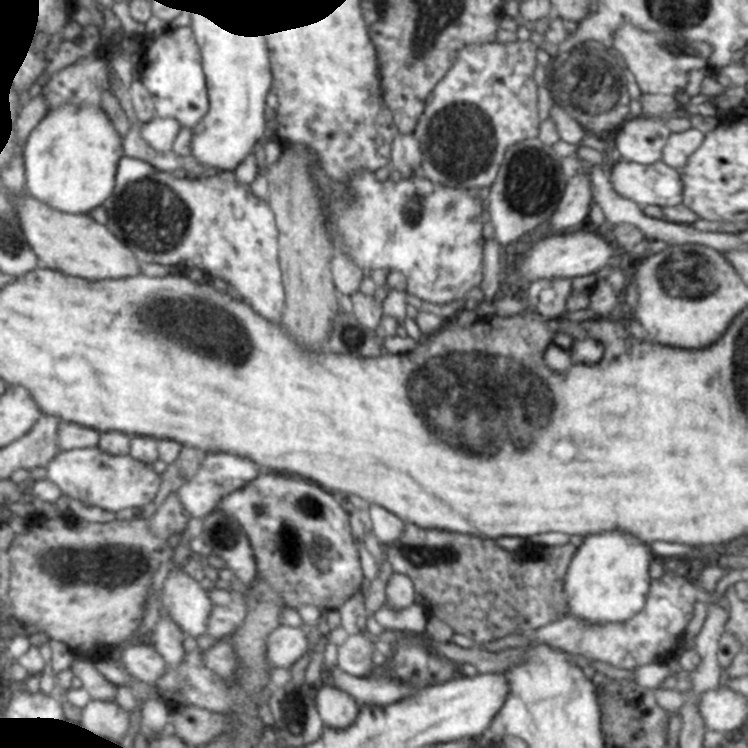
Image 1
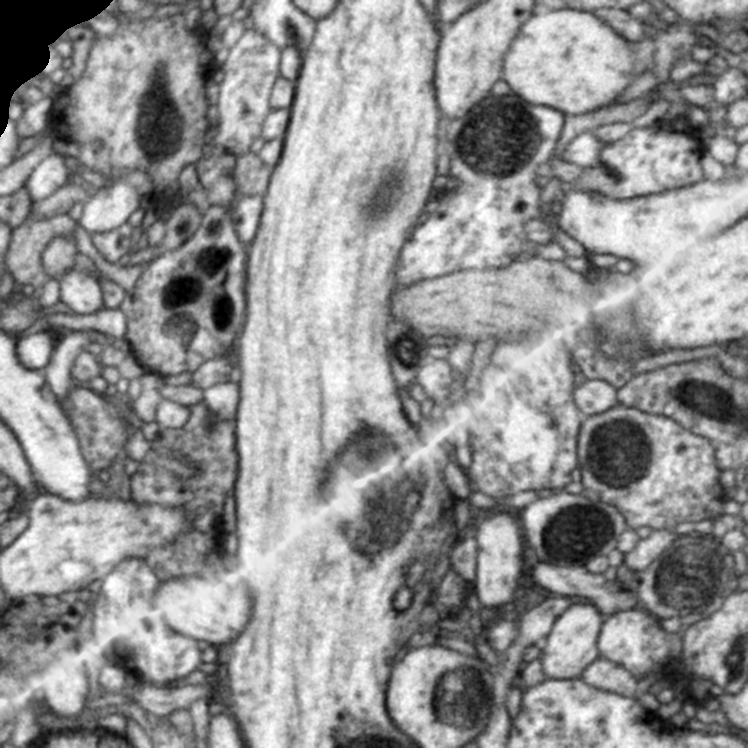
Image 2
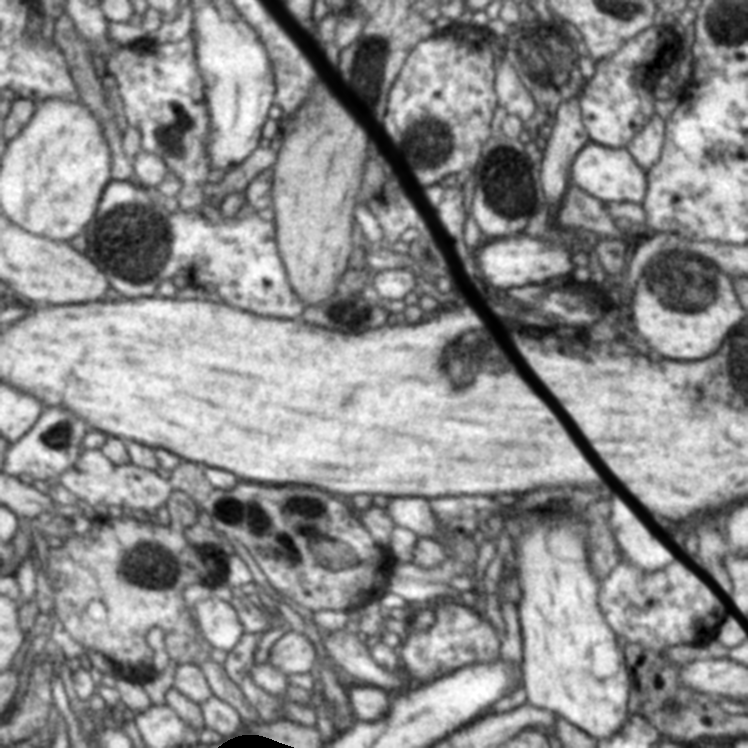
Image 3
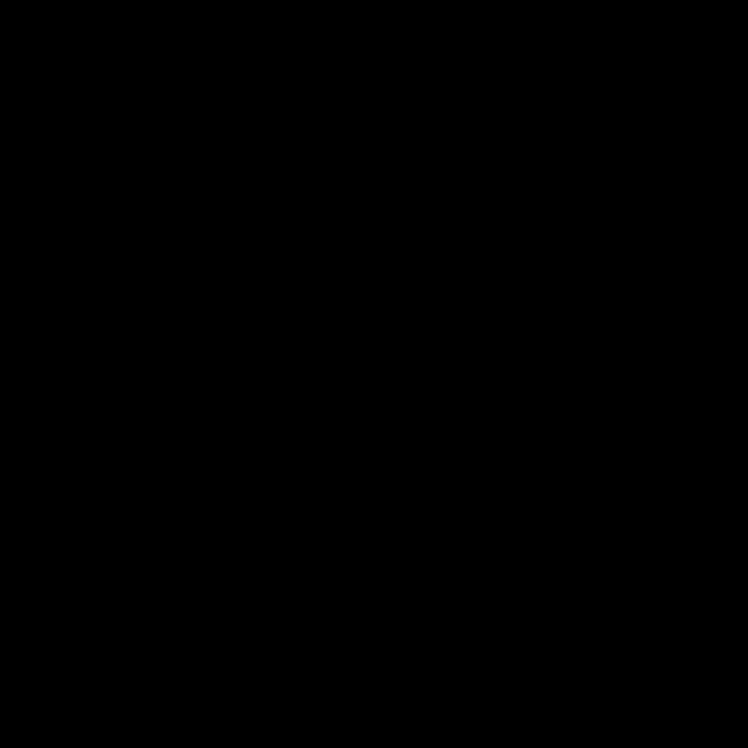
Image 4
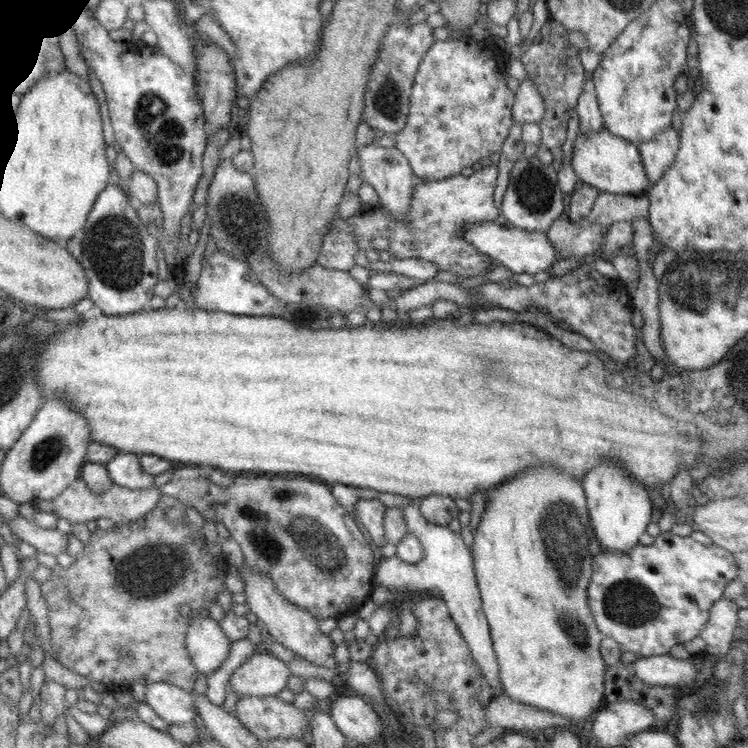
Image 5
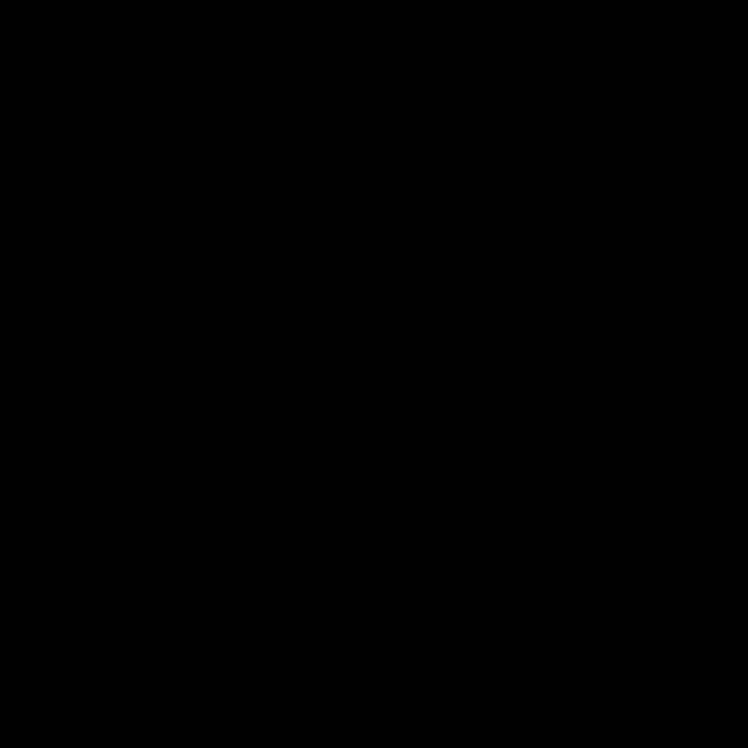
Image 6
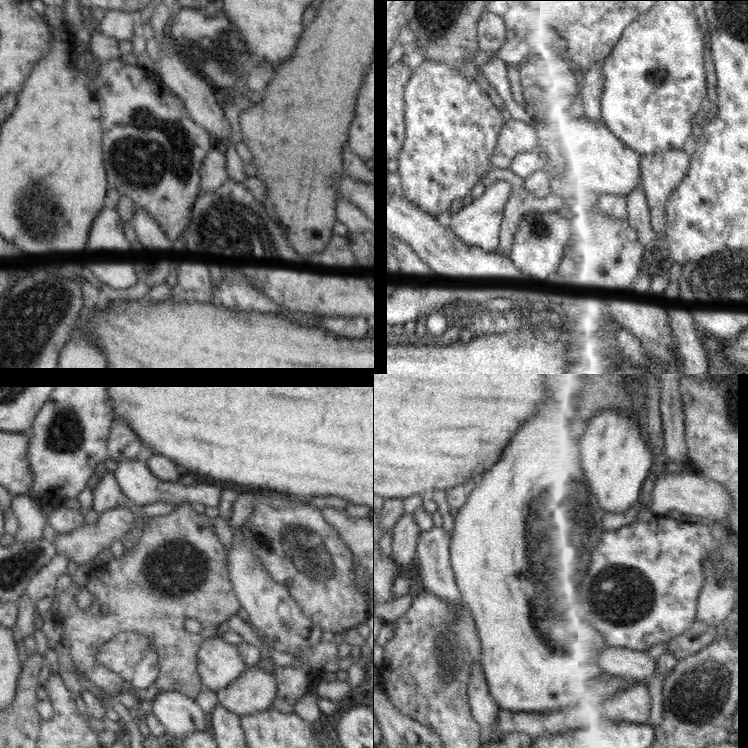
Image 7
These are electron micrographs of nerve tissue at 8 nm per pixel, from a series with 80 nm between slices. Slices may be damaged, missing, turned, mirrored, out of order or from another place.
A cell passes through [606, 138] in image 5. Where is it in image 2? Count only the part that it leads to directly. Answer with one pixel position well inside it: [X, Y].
[572, 646]

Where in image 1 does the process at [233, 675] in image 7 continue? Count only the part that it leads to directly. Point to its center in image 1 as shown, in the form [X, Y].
[188, 606]

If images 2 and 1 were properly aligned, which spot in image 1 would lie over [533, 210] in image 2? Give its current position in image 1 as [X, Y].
[218, 186]

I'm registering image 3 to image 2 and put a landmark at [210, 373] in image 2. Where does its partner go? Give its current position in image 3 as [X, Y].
[374, 522]

